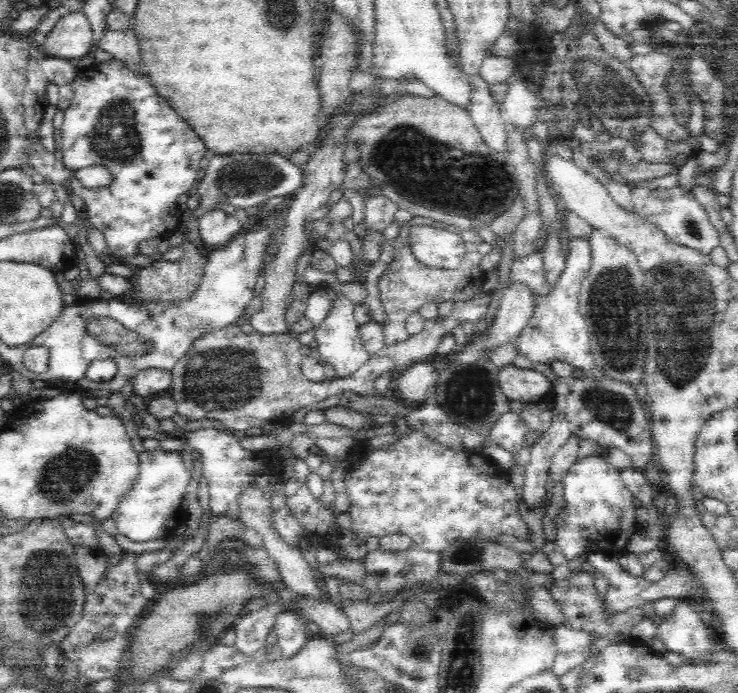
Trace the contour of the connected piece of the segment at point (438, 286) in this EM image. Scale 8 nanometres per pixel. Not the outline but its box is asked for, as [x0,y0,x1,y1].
[378,217,493,345]

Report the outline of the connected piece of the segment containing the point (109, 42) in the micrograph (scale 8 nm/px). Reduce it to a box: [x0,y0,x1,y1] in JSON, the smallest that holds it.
[93,25,142,71]

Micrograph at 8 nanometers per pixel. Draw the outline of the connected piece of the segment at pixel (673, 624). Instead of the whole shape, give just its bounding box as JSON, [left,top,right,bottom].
[631,600,716,660]

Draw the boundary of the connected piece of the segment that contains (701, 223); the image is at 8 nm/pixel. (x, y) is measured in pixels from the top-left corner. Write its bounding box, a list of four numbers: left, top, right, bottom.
[632,186,720,255]

